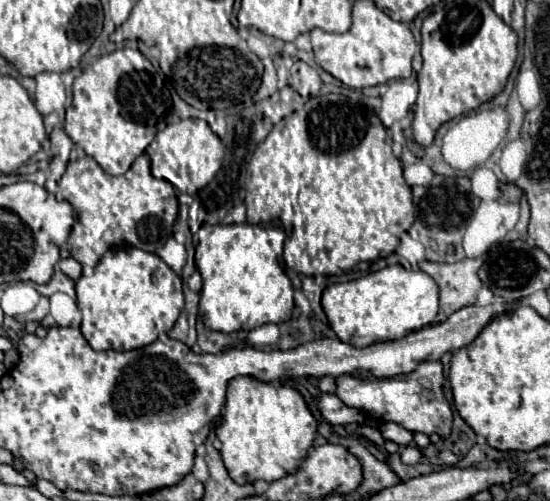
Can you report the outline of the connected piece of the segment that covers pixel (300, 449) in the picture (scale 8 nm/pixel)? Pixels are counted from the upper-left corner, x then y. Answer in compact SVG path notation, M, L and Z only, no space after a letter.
M235 377L229 381L225 413L215 435L223 445L223 465L235 483L271 483L295 473L307 459L317 435L317 421L295 389L275 387L251 377Z

